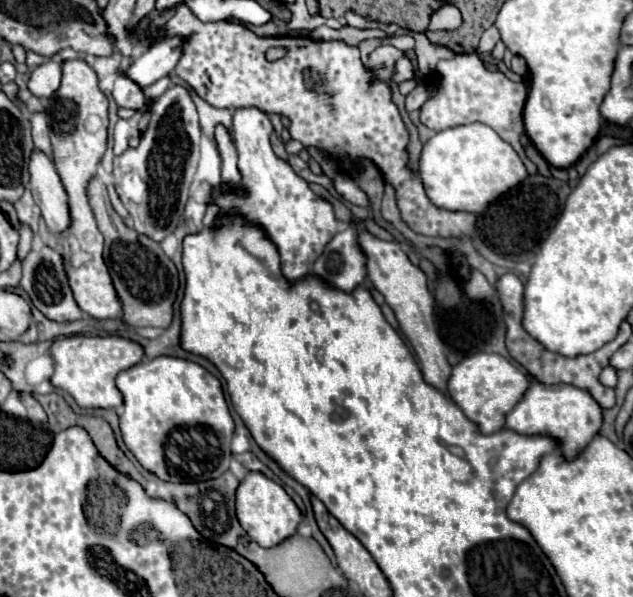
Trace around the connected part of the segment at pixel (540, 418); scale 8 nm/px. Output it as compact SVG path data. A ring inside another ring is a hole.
M534 381L522 399L514 405L512 411L506 413L504 417L504 427L512 429L514 433L524 433L524 435L536 435L536 433L548 433L550 437L556 437L560 441L560 449L568 459L574 459L588 441L598 433L602 425L602 409L594 401L594 397L578 389L574 385L558 383L558 385L544 385L540 381Z

